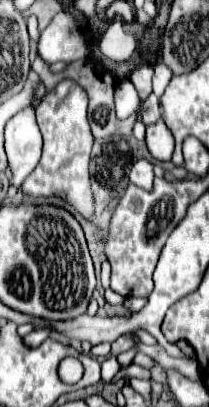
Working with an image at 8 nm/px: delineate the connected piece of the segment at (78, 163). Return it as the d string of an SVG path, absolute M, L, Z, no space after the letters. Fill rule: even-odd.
M62 80L44 100L38 104L38 126L44 138L40 162L34 172L24 180L24 196L60 196L68 200L86 220L94 218L94 194L90 188L90 150L92 132L88 126L88 98L82 86L74 80Z

